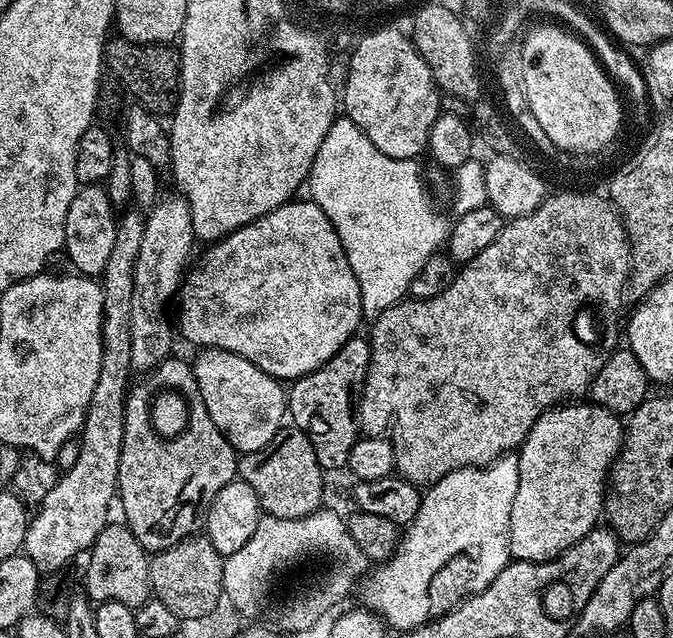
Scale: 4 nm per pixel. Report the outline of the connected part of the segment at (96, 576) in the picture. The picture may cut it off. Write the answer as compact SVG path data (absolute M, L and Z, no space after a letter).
M110 522L98 534L86 553L88 565L84 568L84 588L89 601L122 602L122 606L136 609L152 596L150 582L150 556L134 538L134 534L123 522Z

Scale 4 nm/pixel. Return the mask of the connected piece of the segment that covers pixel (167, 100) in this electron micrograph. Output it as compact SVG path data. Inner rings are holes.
M121 35L109 39L104 45L107 71L112 71L128 87L139 107L161 118L175 112L176 102L180 99L180 58L170 49L162 44L135 44Z

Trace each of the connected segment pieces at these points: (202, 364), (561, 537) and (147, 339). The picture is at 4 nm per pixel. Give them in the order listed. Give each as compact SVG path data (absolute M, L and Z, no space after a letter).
M206 348L196 355L198 356L192 360L192 373L199 394L202 395L211 421L232 444L232 448L244 455L268 445L274 434L284 426L288 414L287 391L281 381L232 351Z
M565 402L557 407L551 408L548 412L543 412L534 422L530 434L526 434L524 443L518 449L518 494L514 494L514 506L510 506L510 550L512 560L529 560L535 564L542 563L543 560L552 560L556 556L561 556L570 546L574 546L583 536L590 534L590 530L601 523L604 510L604 494L610 469L617 456L620 455L620 448L624 444L624 429L621 417L617 413L603 408L600 404L585 402Z
M173 194L173 196L161 195L156 201L156 204L147 213L144 221L144 233L142 234L142 246L138 249L138 262L134 266L134 302L130 305L130 354L132 355L132 367L137 373L145 372L145 374L151 373L157 365L163 362L163 360L169 359L173 355L172 352L172 332L174 336L174 324L168 321L168 303L177 299L180 291L181 283L186 275L186 269L189 267L190 259L188 255L192 252L192 244L197 243L196 235L192 229L192 219L190 218L190 206L185 202L184 197L179 194Z

